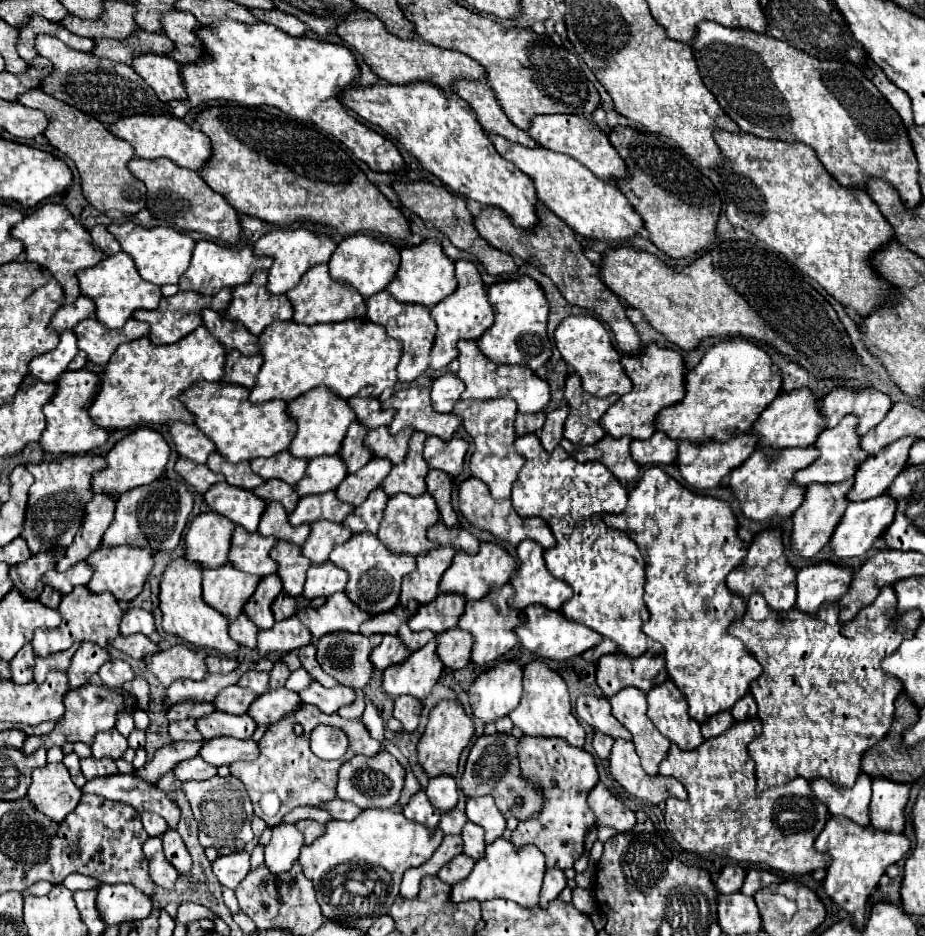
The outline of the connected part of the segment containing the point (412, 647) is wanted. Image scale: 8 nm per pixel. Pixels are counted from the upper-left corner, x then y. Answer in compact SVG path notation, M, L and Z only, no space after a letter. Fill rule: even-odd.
M404 623L404 625L400 627L400 631L398 631L398 637L400 637L402 643L406 645L406 649L408 649L410 653L414 653L414 651L418 651L420 647L424 647L428 641L432 641L432 639L434 639L434 633L432 633L432 631L414 633L414 631L410 631L410 627Z

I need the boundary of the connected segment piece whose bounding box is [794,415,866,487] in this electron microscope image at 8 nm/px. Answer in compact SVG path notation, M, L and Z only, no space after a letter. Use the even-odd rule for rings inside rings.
M848 415L836 427L824 429L814 443L814 449L818 449L820 453L818 459L808 467L798 469L794 473L794 483L800 487L806 487L810 483L842 483L846 479L852 479L860 463L866 459L866 453L860 449L860 435L854 431L854 425L856 425L856 419Z

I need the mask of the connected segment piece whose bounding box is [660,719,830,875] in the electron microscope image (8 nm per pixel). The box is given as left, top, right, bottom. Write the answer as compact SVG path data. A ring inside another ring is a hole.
M752 719L734 723L726 733L704 741L694 751L682 751L672 743L666 759L660 763L660 775L676 777L686 787L688 799L666 801L666 827L680 847L690 853L716 853L782 875L806 875L816 869L826 869L830 857L812 847L828 819L826 805L814 799L806 779L792 779L764 793L756 791L748 743L758 735L758 719Z

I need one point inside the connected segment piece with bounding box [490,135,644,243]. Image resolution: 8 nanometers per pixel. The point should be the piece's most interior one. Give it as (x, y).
(594, 208)

